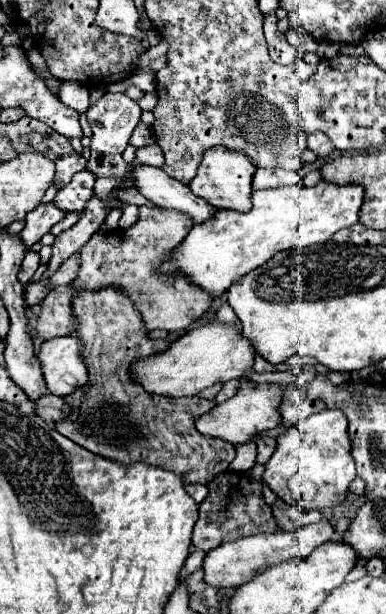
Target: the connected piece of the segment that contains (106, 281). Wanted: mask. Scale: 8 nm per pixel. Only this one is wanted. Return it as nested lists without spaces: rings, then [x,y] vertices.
[[[140,206],[138,222],[128,230],[116,230],[106,234],[94,234],[84,248],[80,248],[80,268],[78,276],[64,286],[54,288],[42,302],[42,312],[36,322],[36,338],[46,342],[56,336],[68,336],[76,332],[76,316],[72,312],[72,300],[82,290],[100,290],[112,286],[122,290],[132,302],[134,308],[142,314],[146,332],[164,328],[164,330],[186,330],[192,322],[202,318],[202,314],[212,306],[212,296],[200,286],[192,284],[184,274],[164,274],[160,266],[172,254],[174,248],[184,242],[192,230],[192,220],[182,216],[176,210],[148,208]]]

